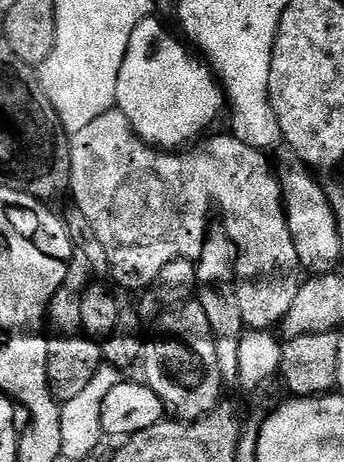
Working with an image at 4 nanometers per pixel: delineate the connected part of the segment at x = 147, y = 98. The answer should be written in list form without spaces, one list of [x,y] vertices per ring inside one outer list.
[[[146,18],[137,24],[137,28],[133,28],[133,36],[129,36],[129,48],[117,76],[115,106],[126,116],[142,142],[157,146],[160,150],[175,152],[190,147],[187,145],[194,138],[201,137],[218,120],[223,106],[225,110],[225,95],[214,69],[202,57],[194,58],[157,18]]]

